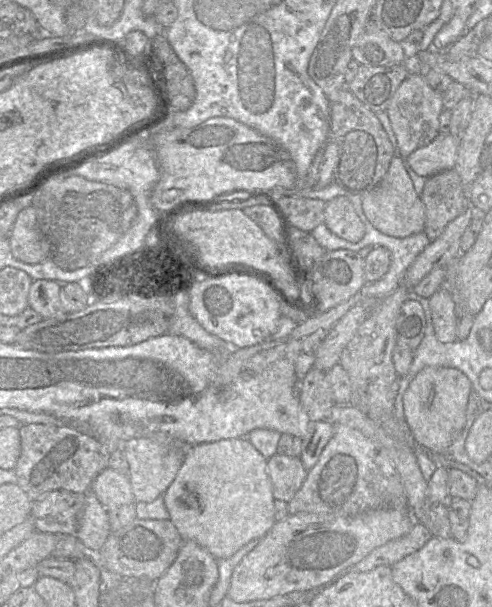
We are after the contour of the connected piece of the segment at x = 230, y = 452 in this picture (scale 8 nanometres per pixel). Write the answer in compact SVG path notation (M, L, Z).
M247 437L231 438L186 448L183 463L175 479L163 494L169 520L183 540L192 540L216 559L226 559L253 539L263 538L276 523L273 488L267 470L267 459Z

